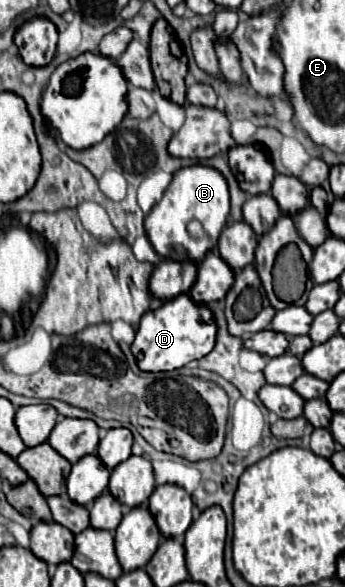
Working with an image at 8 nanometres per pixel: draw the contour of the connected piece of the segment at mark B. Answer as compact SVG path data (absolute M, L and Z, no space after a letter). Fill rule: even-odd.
M194 164L174 172L174 178L166 188L162 200L144 218L144 226L154 250L162 258L170 258L178 262L188 262L188 260L198 262L204 258L206 252L216 250L216 242L226 224L228 214L230 214L230 196L228 196L226 178L210 166ZM192 218L198 218L204 226L202 240L192 240L186 232L186 224Z

